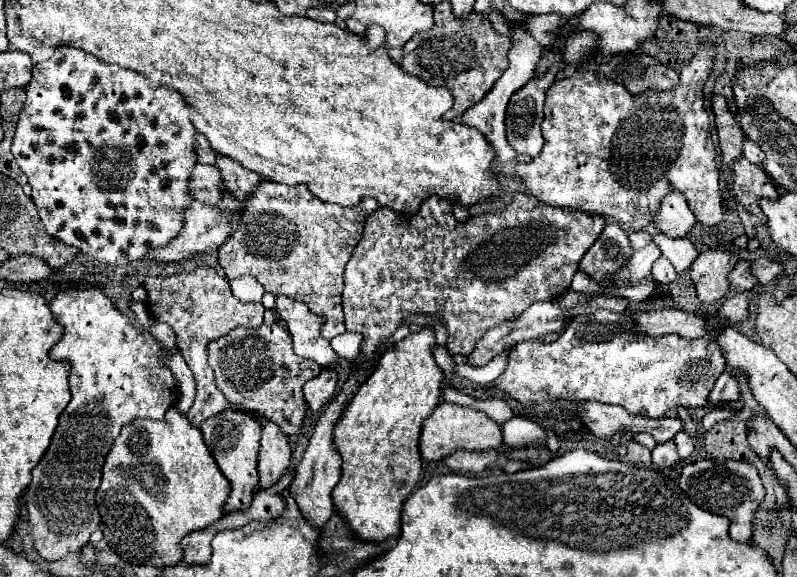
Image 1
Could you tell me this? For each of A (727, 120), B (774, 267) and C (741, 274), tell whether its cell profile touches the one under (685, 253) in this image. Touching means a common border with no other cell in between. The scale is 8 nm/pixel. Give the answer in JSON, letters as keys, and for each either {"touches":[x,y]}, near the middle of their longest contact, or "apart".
{"A":"apart","B":"apart","C":"apart"}

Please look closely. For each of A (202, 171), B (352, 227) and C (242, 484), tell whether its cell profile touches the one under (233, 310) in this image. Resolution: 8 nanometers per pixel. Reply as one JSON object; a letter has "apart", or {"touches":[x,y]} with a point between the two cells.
{"A":"apart","B":{"touches":[225,276]},"C":{"touches":[217,414]}}

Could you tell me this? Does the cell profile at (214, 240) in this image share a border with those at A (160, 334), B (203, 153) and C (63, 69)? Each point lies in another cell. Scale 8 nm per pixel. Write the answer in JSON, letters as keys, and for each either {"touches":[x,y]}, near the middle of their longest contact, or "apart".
{"A":"apart","B":"apart","C":{"touches":[176,235]}}

